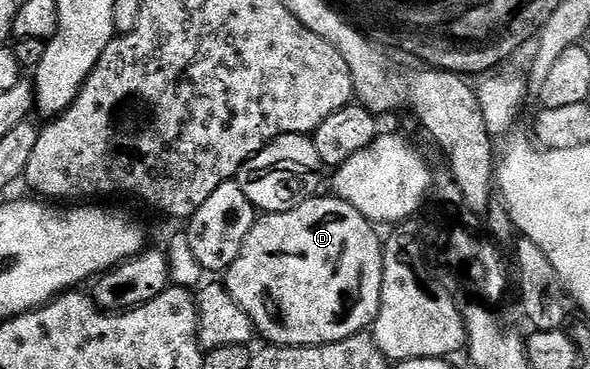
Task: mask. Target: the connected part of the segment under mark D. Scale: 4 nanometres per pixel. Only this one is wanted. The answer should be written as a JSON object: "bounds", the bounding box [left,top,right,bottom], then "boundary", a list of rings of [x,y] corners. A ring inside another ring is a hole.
{"bounds":[226,196,384,346],"boundary":[[[313,196],[295,206],[292,210],[287,210],[281,214],[264,214],[257,217],[254,228],[250,236],[242,244],[242,252],[238,252],[238,260],[234,260],[226,271],[226,285],[230,296],[250,316],[253,331],[260,334],[265,339],[265,343],[274,346],[325,346],[346,340],[350,336],[367,331],[372,323],[376,321],[380,311],[380,301],[382,300],[382,276],[384,275],[384,247],[382,238],[376,235],[377,227],[368,221],[358,208],[346,204],[342,199],[335,196],[329,198],[320,198]]]}

